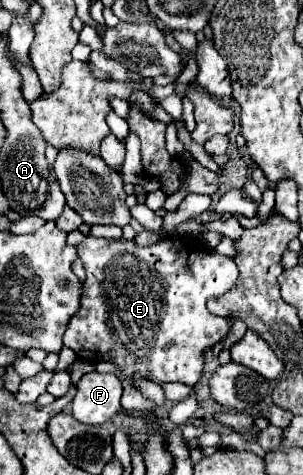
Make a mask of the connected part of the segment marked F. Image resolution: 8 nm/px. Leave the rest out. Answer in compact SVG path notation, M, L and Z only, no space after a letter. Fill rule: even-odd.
M90 371L78 381L72 415L86 425L102 425L120 411L122 385L112 373Z

